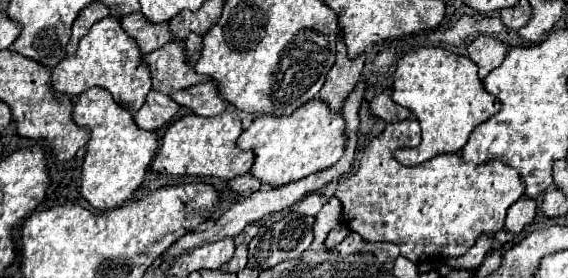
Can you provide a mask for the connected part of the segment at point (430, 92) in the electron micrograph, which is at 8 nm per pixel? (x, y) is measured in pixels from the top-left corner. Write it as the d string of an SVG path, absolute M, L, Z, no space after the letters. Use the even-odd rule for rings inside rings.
M423 47L399 59L393 73L391 99L407 107L421 125L421 143L411 149L399 149L395 159L401 165L421 165L443 153L459 153L471 131L499 111L499 101L493 99L477 77L477 67L469 57L455 55L441 47Z

